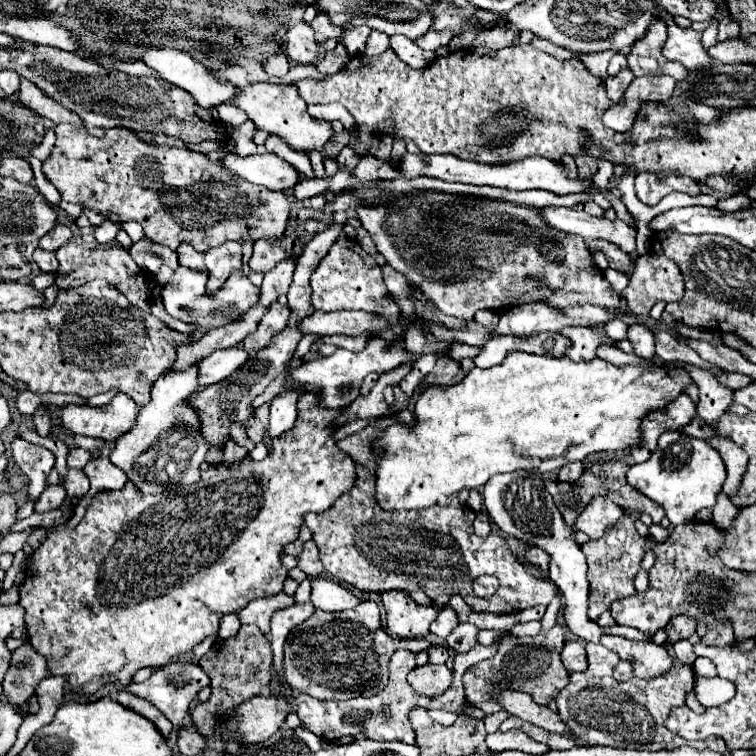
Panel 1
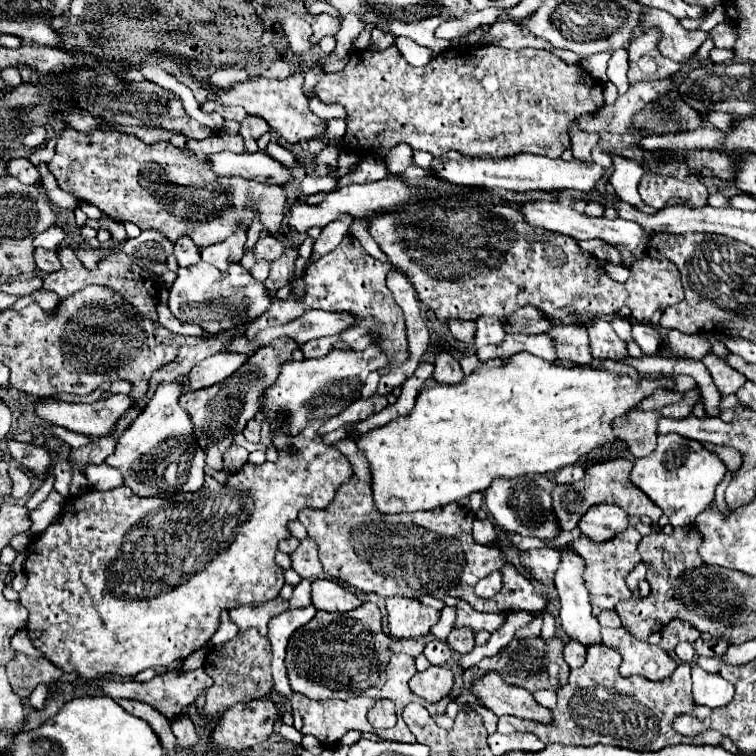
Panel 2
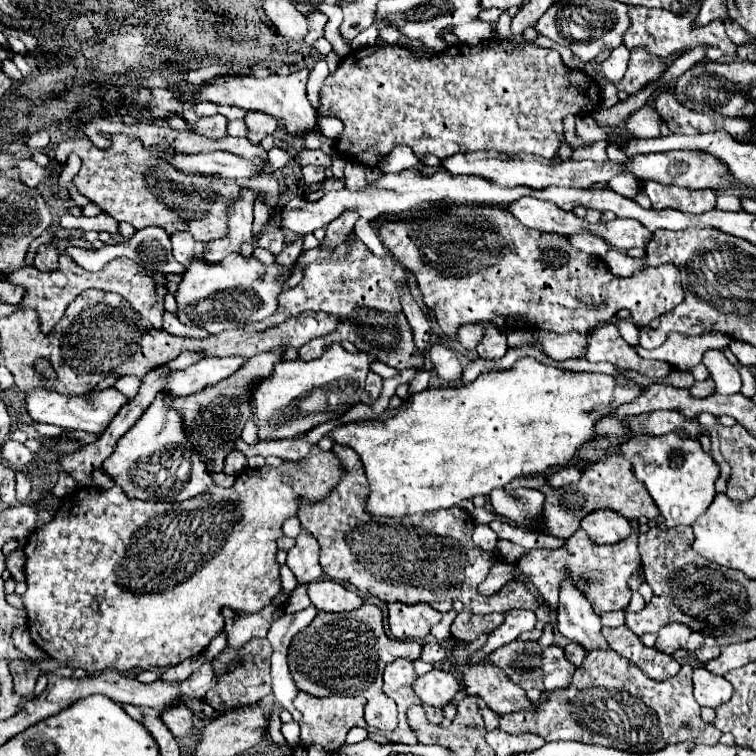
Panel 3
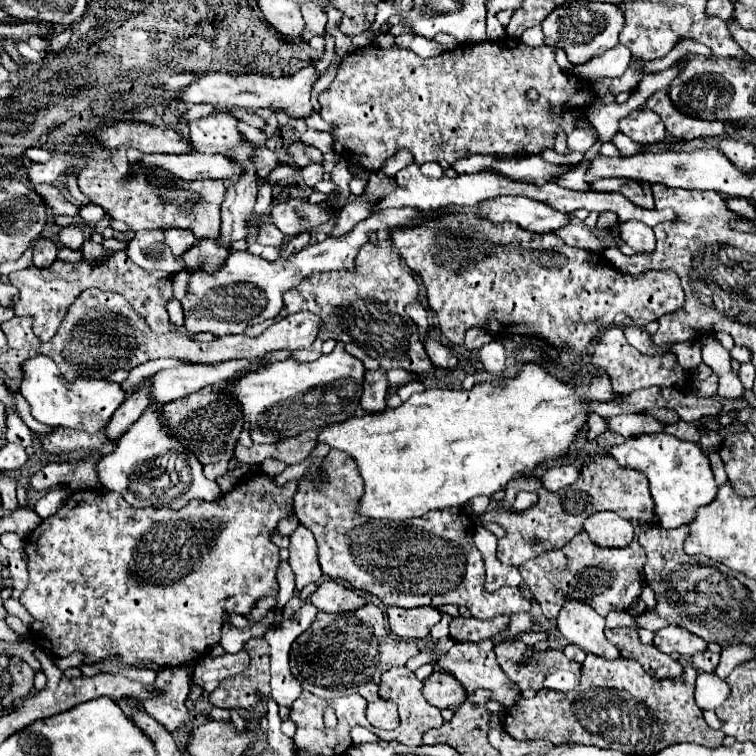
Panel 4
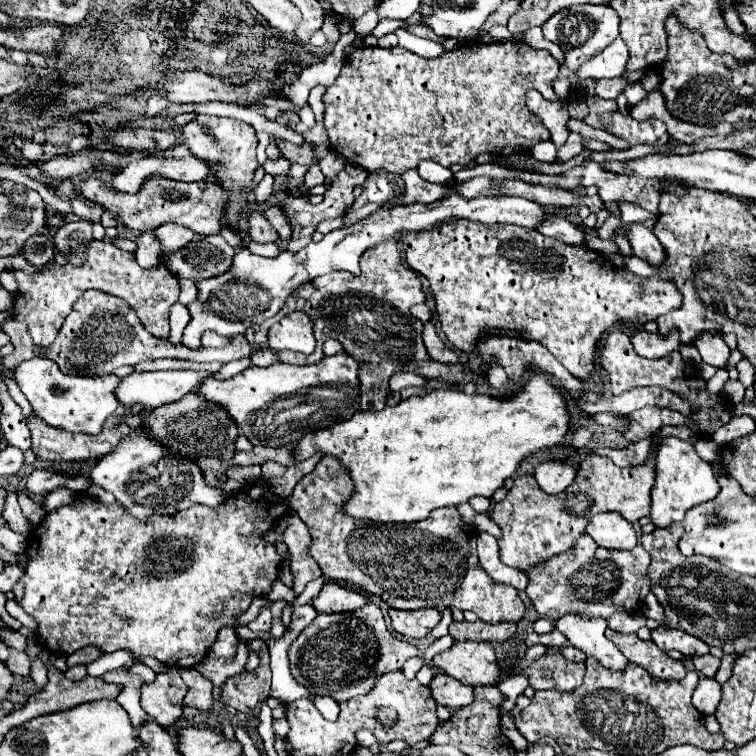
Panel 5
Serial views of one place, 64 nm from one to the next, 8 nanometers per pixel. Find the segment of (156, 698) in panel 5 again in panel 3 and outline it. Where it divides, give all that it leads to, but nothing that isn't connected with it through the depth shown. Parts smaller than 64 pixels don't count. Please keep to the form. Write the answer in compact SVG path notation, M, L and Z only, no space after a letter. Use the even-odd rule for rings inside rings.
M194 656L194 658L188 658L184 660L182 664L174 666L174 668L166 668L164 674L160 676L160 680L166 680L166 682L182 682L186 680L192 672L196 672L196 668L200 668L204 664L204 656ZM184 704L170 708L170 712L160 712L160 716L174 736L188 736L192 732L192 712Z

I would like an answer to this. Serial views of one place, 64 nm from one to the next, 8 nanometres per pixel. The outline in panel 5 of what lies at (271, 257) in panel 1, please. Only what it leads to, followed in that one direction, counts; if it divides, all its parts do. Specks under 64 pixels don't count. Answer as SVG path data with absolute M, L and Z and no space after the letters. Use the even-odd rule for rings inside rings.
M260 212L248 214L248 226L250 226L250 238L256 242L276 242L278 234L268 224L268 220Z

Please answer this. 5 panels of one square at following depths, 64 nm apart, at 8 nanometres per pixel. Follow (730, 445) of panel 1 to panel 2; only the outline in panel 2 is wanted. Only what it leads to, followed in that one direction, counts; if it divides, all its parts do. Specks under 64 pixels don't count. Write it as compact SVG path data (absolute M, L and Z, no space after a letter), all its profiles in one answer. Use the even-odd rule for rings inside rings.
M712 446L710 450L722 458L722 462L728 466L730 472L738 470L738 466L742 462L742 456L734 448L730 448L730 446Z

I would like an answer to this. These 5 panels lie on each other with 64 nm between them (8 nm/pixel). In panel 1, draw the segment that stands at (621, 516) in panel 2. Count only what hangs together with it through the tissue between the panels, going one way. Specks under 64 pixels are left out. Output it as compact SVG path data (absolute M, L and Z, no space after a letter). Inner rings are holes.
M596 496L578 516L574 526L588 534L590 540L598 540L604 536L608 526L614 526L618 520L622 520L622 516L626 516L626 512L618 504L614 504L608 498Z

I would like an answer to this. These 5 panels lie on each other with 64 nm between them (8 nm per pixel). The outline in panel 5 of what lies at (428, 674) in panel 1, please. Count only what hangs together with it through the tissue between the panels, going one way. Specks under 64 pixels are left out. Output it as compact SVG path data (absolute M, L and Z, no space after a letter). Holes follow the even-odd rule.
M446 674L434 676L434 680L430 682L430 690L438 704L448 706L452 710L464 708L466 704L474 702L474 688L470 688L470 686L462 684L460 680L454 680L452 676L446 676Z

